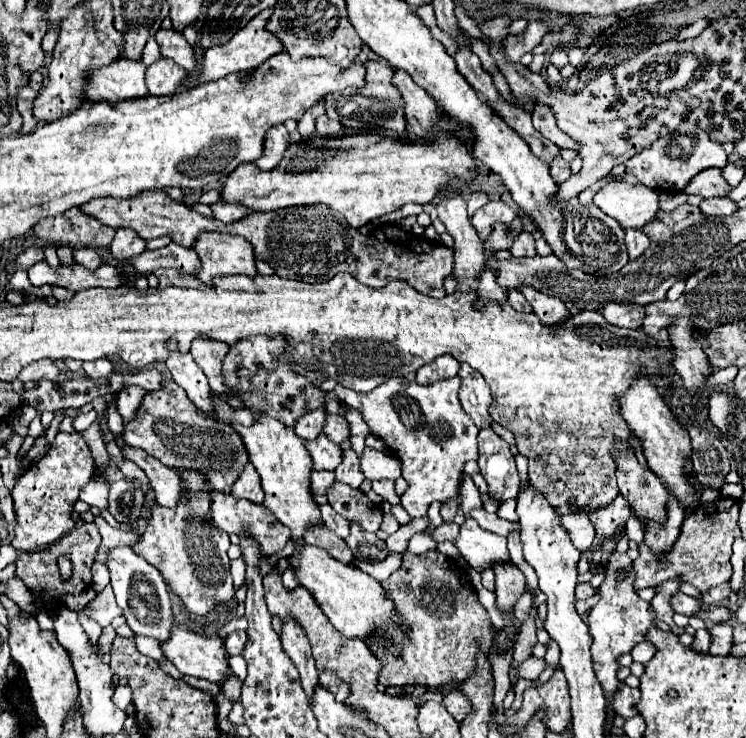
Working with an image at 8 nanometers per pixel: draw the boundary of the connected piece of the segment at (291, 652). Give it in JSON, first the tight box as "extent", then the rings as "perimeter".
{"extent":[280,621,318,699],"perimeter":[[[286,621],[282,625],[280,641],[282,641],[282,647],[286,649],[286,655],[292,659],[292,663],[300,671],[304,693],[308,695],[308,699],[312,699],[314,689],[318,687],[318,671],[314,667],[310,643],[308,643],[302,627],[298,627],[294,621]]]}

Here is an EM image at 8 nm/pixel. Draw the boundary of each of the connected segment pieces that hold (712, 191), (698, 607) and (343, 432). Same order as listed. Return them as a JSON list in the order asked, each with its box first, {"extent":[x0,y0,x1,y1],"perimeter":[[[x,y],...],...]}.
[{"extent":[684,169,730,197],"perimeter":[[[706,169],[698,173],[684,193],[696,193],[702,197],[722,197],[730,193],[730,185],[722,177],[722,169]]]},{"extent":[672,593,702,617],"perimeter":[[[676,593],[672,597],[672,607],[674,607],[676,613],[688,615],[688,617],[694,617],[702,611],[702,603],[696,597],[690,597],[690,595],[684,595],[684,593]]]},{"extent":[324,415,350,443],"perimeter":[[[328,415],[326,425],[324,425],[324,433],[326,433],[334,443],[350,441],[350,425],[348,425],[346,417],[342,417],[342,415]]]}]

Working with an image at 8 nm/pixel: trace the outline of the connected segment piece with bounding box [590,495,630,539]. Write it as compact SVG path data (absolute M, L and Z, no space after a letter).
M618 495L606 509L590 513L590 521L596 529L596 535L602 539L610 539L616 531L620 531L630 517L630 509L622 495Z

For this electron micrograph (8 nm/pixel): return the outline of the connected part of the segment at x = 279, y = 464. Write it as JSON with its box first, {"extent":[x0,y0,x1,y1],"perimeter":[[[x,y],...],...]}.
{"extent":[234,417,324,551],"perimeter":[[[262,417],[252,427],[240,427],[234,425],[234,429],[242,435],[246,449],[250,453],[250,461],[260,473],[262,489],[266,493],[264,507],[268,507],[280,523],[290,527],[292,541],[296,545],[296,551],[304,547],[304,533],[308,529],[324,525],[320,507],[314,501],[314,493],[310,489],[310,453],[306,453],[306,447],[302,439],[294,433],[294,429],[282,425],[278,419]]]}

